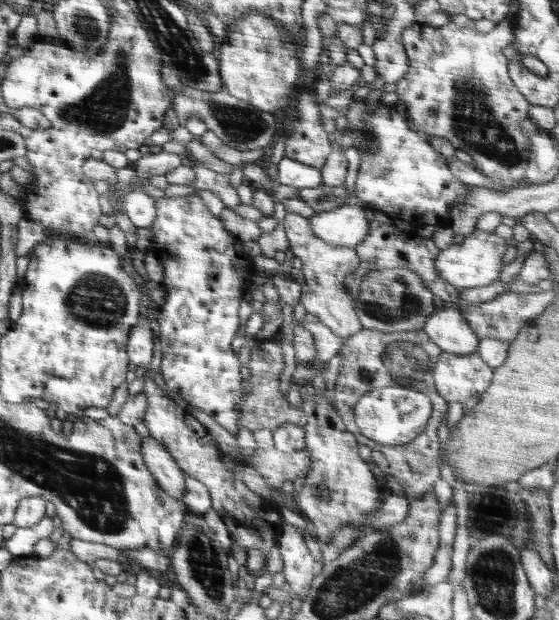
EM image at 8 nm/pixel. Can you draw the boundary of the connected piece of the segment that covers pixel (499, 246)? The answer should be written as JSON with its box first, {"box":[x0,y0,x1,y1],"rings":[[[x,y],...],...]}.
{"box":[435,227,507,288],"rings":[[[475,227],[468,236],[464,236],[463,242],[440,250],[439,255],[435,257],[435,268],[443,280],[457,288],[489,285],[501,275],[503,255],[507,251],[507,245],[507,240],[497,236],[495,232],[485,232]]]}

